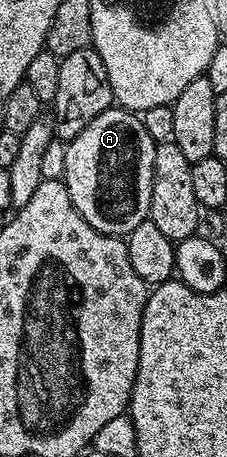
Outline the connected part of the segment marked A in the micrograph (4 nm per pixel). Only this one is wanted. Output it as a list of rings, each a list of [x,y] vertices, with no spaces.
[[[112,105],[105,113],[101,113],[97,117],[93,117],[93,121],[89,121],[89,125],[85,125],[85,129],[81,129],[81,133],[77,133],[77,137],[73,137],[67,143],[65,149],[65,173],[62,181],[67,187],[67,192],[71,198],[71,204],[77,209],[77,213],[81,213],[81,217],[85,217],[85,221],[89,221],[89,225],[93,225],[93,229],[97,229],[106,235],[117,235],[126,237],[130,231],[137,229],[137,225],[141,225],[141,221],[148,218],[151,210],[151,190],[153,189],[153,169],[155,168],[155,140],[149,137],[149,133],[145,133],[145,125],[142,118],[136,112],[128,111],[126,107]]]

